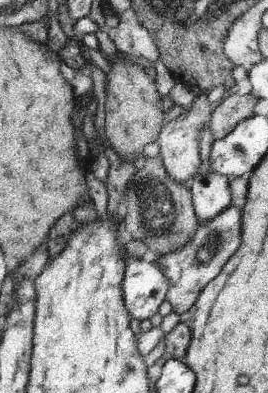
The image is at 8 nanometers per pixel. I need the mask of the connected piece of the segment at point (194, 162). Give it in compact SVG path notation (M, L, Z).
M186 110L161 129L157 139L159 156L167 174L179 184L188 183L203 171L200 162L200 117Z

